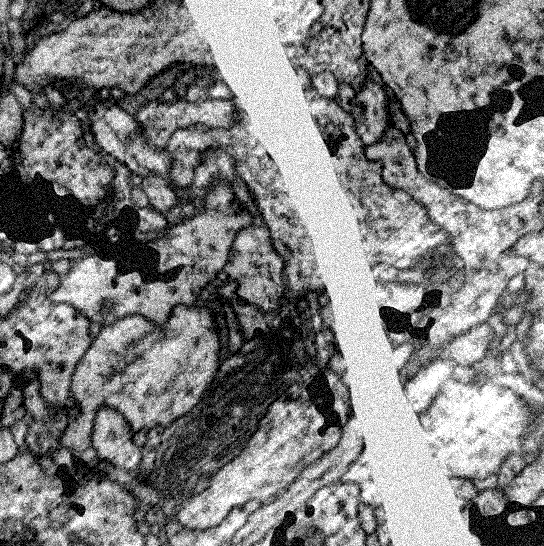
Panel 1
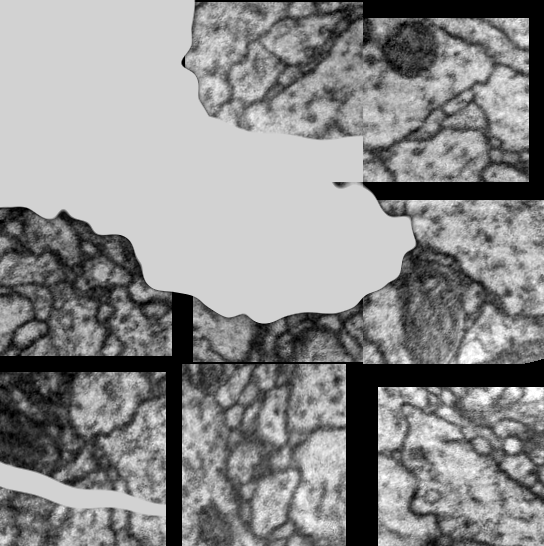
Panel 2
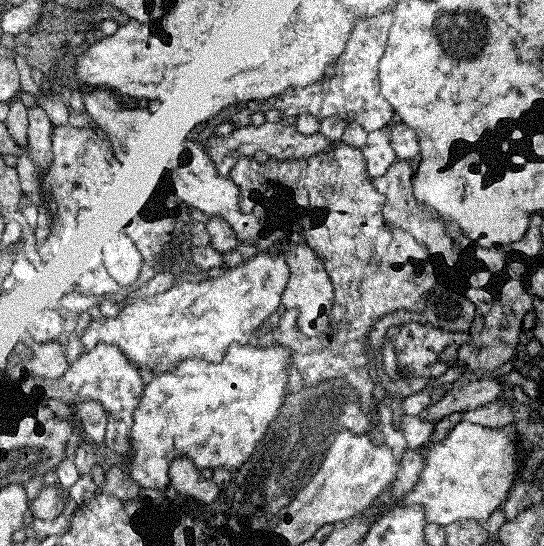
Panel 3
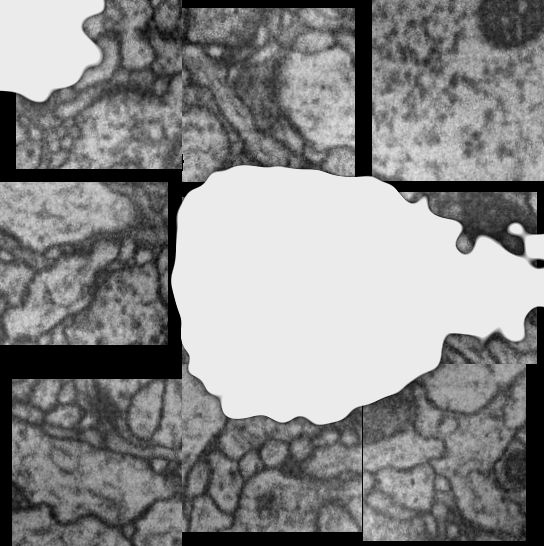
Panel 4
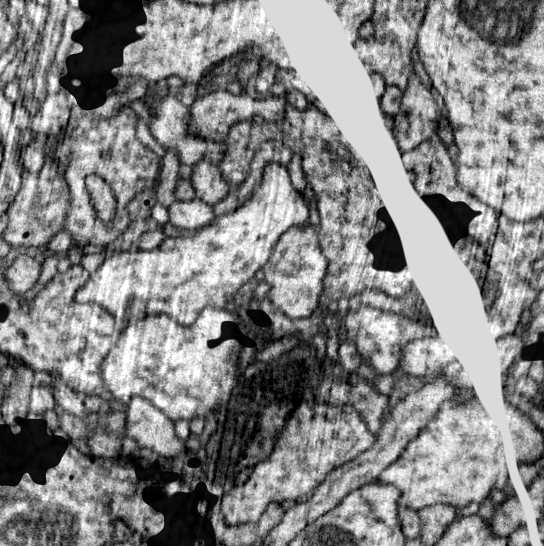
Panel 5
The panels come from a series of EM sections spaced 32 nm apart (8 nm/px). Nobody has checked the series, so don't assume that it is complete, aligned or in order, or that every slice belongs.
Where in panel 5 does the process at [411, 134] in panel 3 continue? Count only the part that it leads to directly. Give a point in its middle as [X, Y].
[443, 128]

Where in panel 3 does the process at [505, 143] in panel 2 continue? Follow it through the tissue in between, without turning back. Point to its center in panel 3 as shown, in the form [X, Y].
[467, 474]

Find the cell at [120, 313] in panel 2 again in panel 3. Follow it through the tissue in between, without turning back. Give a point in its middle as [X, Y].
[351, 92]

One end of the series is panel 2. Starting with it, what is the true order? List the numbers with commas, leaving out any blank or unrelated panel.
2, 5, 1, 4, 3

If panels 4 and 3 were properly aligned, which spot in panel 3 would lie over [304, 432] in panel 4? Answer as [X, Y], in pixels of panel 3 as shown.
[303, 110]

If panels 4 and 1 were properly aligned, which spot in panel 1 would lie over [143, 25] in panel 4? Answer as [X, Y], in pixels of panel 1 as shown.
[76, 404]

